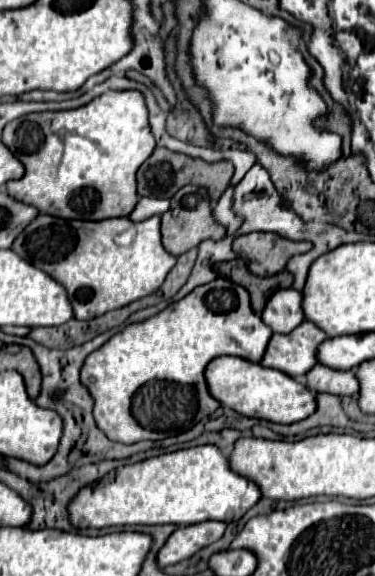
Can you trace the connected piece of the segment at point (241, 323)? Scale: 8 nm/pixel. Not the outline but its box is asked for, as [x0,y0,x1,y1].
[81,277,273,443]

